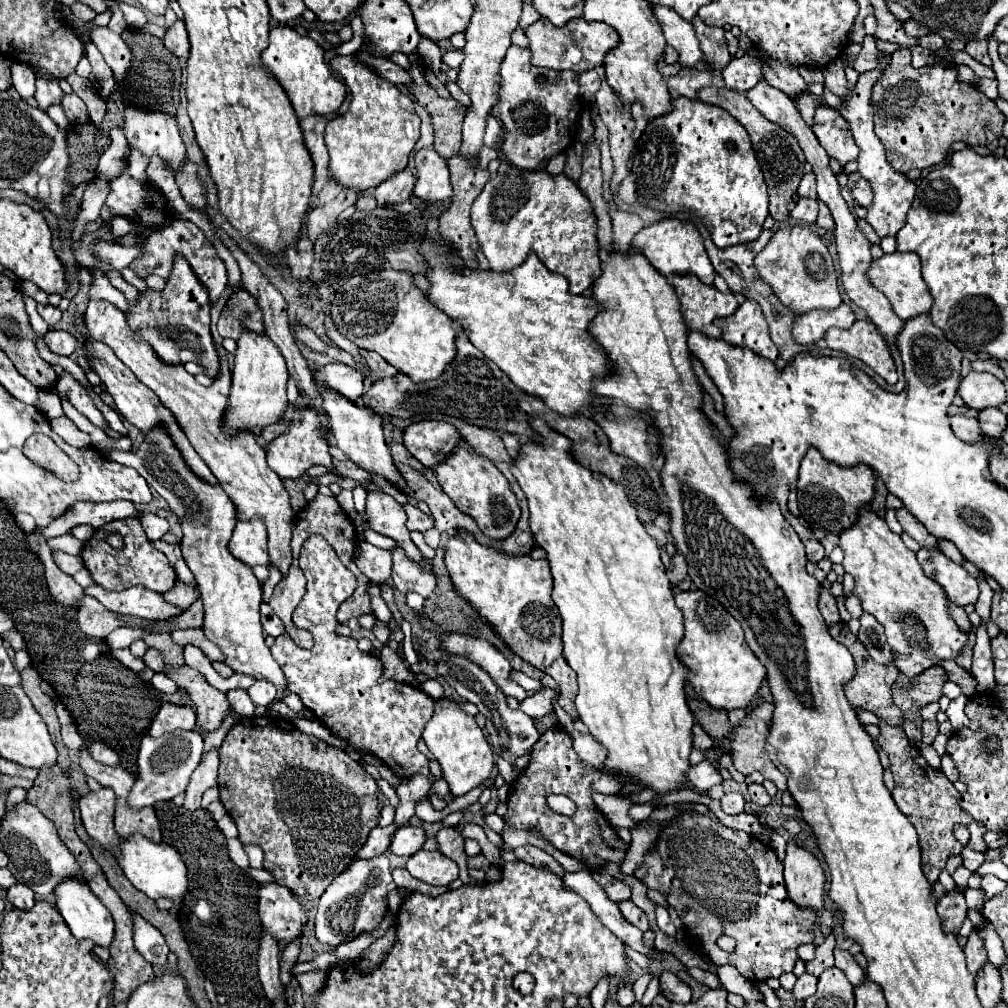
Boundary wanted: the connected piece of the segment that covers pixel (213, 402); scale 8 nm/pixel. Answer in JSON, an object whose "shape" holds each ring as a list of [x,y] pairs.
{"shape":[[[90,299],[84,323],[88,327],[88,333],[96,341],[104,341],[116,357],[136,375],[140,383],[144,383],[148,389],[152,389],[160,403],[170,409],[170,413],[176,417],[180,429],[186,433],[188,441],[196,449],[196,453],[204,459],[204,463],[210,467],[214,477],[220,481],[222,489],[232,497],[238,509],[238,519],[252,519],[262,517],[268,527],[268,555],[274,567],[280,569],[282,575],[288,573],[288,565],[292,563],[292,551],[290,551],[290,537],[294,529],[296,515],[290,507],[288,491],[282,485],[282,479],[276,477],[272,469],[268,469],[266,463],[266,451],[256,441],[256,435],[248,429],[238,429],[238,433],[224,431],[224,415],[228,409],[228,397],[230,397],[230,371],[222,369],[222,377],[216,379],[210,387],[200,385],[186,369],[184,365],[168,365],[158,359],[152,345],[142,341],[126,323],[126,315],[114,307],[112,303],[104,299]]]}

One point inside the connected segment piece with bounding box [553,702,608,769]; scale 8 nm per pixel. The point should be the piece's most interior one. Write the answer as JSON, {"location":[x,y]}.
{"location":[588,749]}

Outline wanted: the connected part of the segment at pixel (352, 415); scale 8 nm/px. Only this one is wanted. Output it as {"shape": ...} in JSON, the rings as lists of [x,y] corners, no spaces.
{"shape":[[[320,387],[320,395],[324,399],[324,411],[330,419],[330,431],[336,439],[336,447],[340,447],[342,451],[346,451],[350,455],[350,459],[360,465],[362,469],[366,469],[372,475],[380,475],[384,479],[388,479],[394,485],[402,485],[404,481],[400,481],[400,473],[392,461],[390,449],[384,441],[384,433],[382,433],[382,417],[376,413],[370,413],[370,409],[360,409],[356,407],[352,401],[344,399],[344,395],[328,389],[328,387]]]}

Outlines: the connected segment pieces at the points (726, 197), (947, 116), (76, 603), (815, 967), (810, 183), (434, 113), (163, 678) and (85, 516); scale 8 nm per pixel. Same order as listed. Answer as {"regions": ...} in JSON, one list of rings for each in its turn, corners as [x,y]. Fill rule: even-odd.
{"regions":[[[[686,97],[672,99],[672,105],[672,113],[650,121],[642,137],[636,141],[636,149],[632,155],[632,173],[636,175],[638,203],[664,213],[688,211],[698,215],[710,231],[712,241],[720,249],[756,241],[762,231],[764,219],[768,217],[768,189],[760,165],[754,157],[750,135],[722,107]]],[[[898,49],[892,53],[892,63],[884,71],[884,77],[876,83],[872,93],[872,107],[874,107],[874,133],[882,141],[886,149],[886,159],[898,173],[906,173],[910,169],[926,169],[940,165],[946,151],[952,143],[964,141],[970,145],[986,145],[986,131],[984,127],[992,129],[996,137],[1002,137],[1002,125],[1006,117],[1000,113],[994,101],[990,101],[976,85],[958,81],[956,65],[924,65],[920,69],[912,67],[912,53],[910,49]]],[[[36,539],[38,541],[38,557],[42,559],[44,563],[44,575],[46,575],[46,585],[48,585],[48,591],[52,595],[52,599],[60,605],[66,605],[66,607],[80,607],[80,601],[82,601],[82,587],[66,573],[62,573],[58,569],[58,565],[54,563],[52,559],[52,553],[50,553],[50,547],[46,545],[44,539]]],[[[830,935],[830,937],[826,937],[826,941],[822,943],[822,945],[818,945],[816,947],[816,957],[812,959],[812,961],[808,961],[806,963],[806,971],[810,971],[812,975],[820,975],[824,969],[828,969],[828,967],[832,967],[834,965],[834,961],[832,961],[832,951],[834,951],[834,935]]],[[[806,173],[798,185],[798,195],[800,197],[810,197],[816,199],[816,177],[812,177],[812,173]]],[[[414,51],[408,55],[410,59],[410,77],[412,83],[406,89],[414,95],[414,99],[430,113],[434,127],[434,149],[440,157],[450,159],[460,153],[462,145],[462,121],[466,115],[466,107],[454,99],[440,97],[424,79],[424,63],[420,55]]],[[[163,672],[155,673],[150,682],[155,689],[163,693],[173,694],[178,690],[176,683]]],[[[110,501],[110,503],[74,503],[62,517],[54,519],[48,527],[44,527],[44,537],[56,537],[70,533],[76,525],[88,523],[94,529],[102,527],[112,519],[134,517],[136,507],[130,501]]]]}

